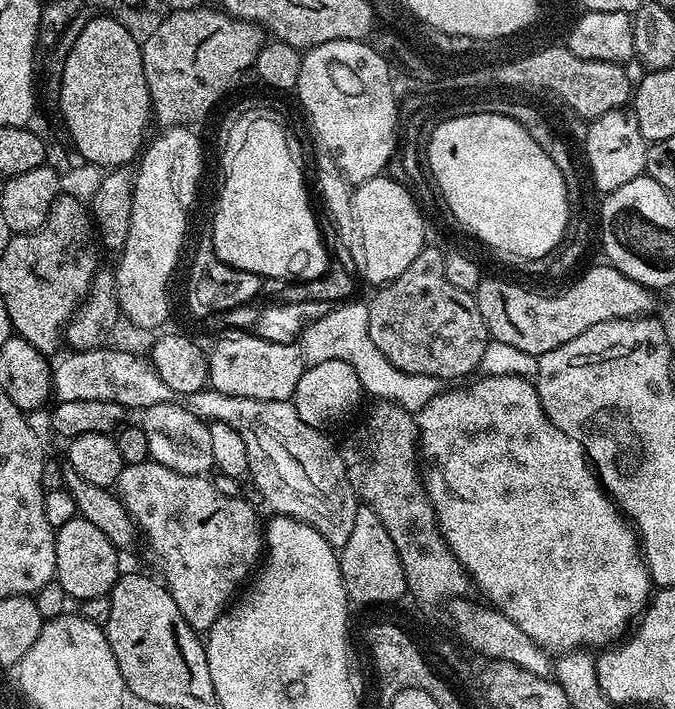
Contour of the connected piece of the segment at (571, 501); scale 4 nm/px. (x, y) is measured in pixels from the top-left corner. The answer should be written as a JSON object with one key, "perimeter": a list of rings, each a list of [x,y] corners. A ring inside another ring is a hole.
{"perimeter":[[[487,374],[481,377],[481,380],[474,381],[469,388],[456,388],[453,392],[437,391],[431,400],[424,401],[418,412],[418,452],[424,463],[422,479],[432,508],[436,511],[440,535],[468,573],[471,583],[480,587],[481,594],[485,596],[483,599],[491,607],[506,614],[510,622],[517,624],[523,633],[534,638],[534,642],[538,642],[538,646],[545,648],[549,654],[572,652],[575,648],[600,650],[611,646],[625,635],[624,628],[633,627],[634,621],[643,613],[654,592],[648,565],[640,551],[638,533],[617,508],[615,500],[604,491],[582,445],[571,440],[550,422],[550,418],[542,410],[536,385],[529,377]]]}

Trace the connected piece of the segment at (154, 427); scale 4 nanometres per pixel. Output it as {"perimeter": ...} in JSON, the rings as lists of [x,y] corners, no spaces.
{"perimeter":[[[171,400],[146,408],[141,416],[140,427],[146,434],[149,457],[157,464],[183,476],[204,476],[215,467],[209,423],[199,413]]]}

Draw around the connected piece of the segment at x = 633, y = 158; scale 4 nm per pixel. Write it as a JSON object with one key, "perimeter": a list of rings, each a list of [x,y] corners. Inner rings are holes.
{"perimeter":[[[627,107],[606,110],[598,119],[587,125],[584,157],[593,172],[597,190],[603,194],[618,190],[618,186],[626,186],[634,178],[645,175],[646,154],[649,141],[642,138],[642,130],[638,130],[638,118]]]}

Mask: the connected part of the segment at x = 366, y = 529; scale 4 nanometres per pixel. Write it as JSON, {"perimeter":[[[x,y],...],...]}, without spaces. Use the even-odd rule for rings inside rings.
{"perimeter":[[[363,506],[357,507],[354,522],[347,529],[348,537],[344,540],[344,549],[339,549],[342,582],[349,601],[356,604],[392,604],[400,600],[408,592],[408,583],[402,570],[402,562],[398,558],[398,550],[394,542],[390,542],[390,534],[386,534],[386,526],[374,514],[374,510]]]}

